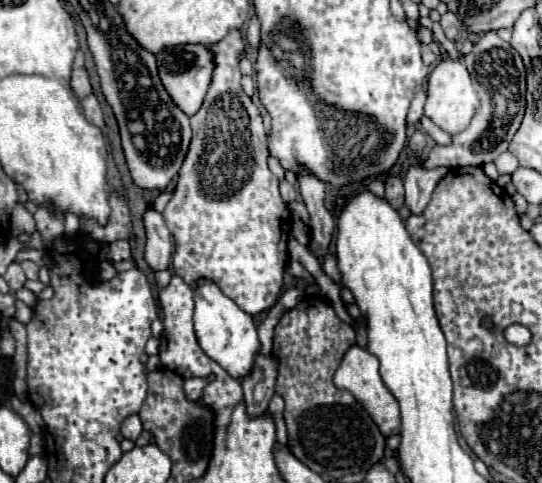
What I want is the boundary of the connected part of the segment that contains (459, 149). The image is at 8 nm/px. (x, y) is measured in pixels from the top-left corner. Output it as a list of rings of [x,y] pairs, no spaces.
[[[488,31],[474,43],[472,51],[464,57],[464,63],[468,67],[472,83],[478,89],[480,107],[472,123],[462,133],[454,135],[448,145],[434,145],[430,149],[424,161],[424,167],[428,169],[430,167],[454,169],[490,163],[508,149],[510,139],[514,137],[522,123],[522,115],[526,109],[526,71],[518,51],[510,43],[502,41],[494,31]]]

